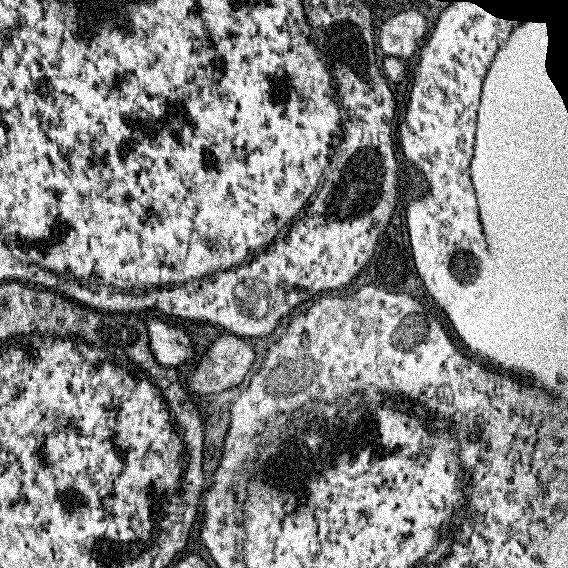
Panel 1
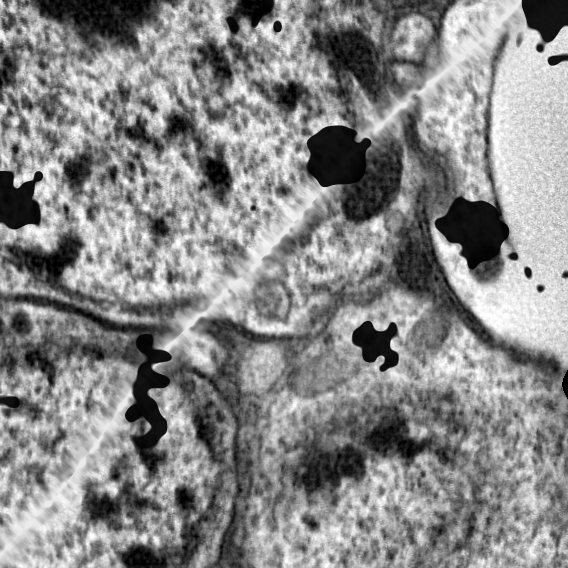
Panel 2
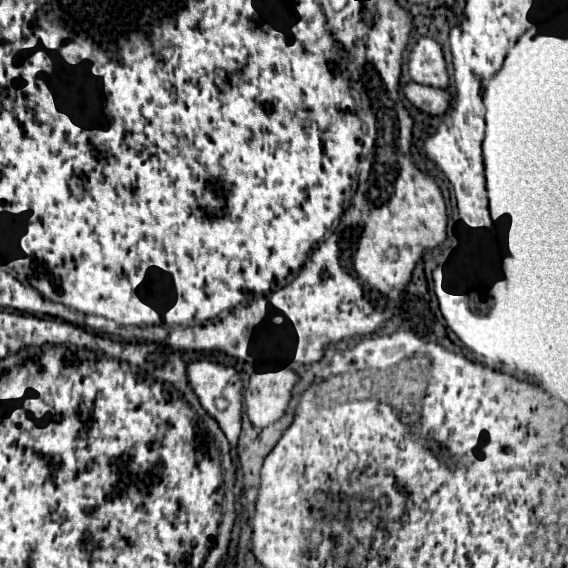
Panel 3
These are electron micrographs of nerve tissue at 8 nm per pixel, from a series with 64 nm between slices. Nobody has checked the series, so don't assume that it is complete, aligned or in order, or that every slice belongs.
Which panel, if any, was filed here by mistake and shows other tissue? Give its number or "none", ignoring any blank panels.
none

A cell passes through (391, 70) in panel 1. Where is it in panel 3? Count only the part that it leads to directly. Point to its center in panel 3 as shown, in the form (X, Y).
(435, 101)

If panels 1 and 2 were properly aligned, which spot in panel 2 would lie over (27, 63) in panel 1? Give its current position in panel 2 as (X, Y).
(31, 82)

